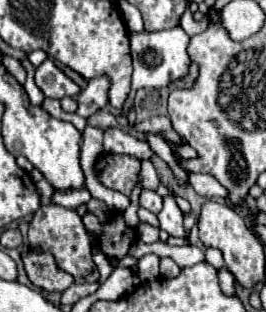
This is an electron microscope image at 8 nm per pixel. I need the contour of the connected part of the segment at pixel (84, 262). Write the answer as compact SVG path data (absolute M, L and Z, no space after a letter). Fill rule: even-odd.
M41 205L29 223L29 245L31 247L43 247L49 249L57 257L57 265L71 273L75 277L75 283L83 281L95 281L99 279L97 267L91 259L91 241L87 235L85 225L81 223L81 217L73 209L65 209L61 205Z

